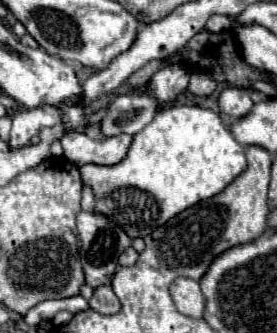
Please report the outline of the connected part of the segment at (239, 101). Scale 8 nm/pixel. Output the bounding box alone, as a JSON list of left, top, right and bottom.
[218,88,254,118]

